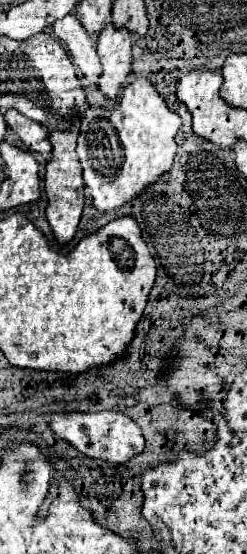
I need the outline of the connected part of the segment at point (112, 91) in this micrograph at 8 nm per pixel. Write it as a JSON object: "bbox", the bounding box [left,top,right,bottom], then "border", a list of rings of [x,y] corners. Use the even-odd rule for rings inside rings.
{"bbox":[98,23,132,99],"border":[[[106,23],[98,33],[98,57],[102,63],[102,75],[98,77],[98,87],[106,99],[118,97],[118,89],[126,81],[126,75],[132,71],[132,53],[130,53],[130,31],[118,29],[112,23]]]}

